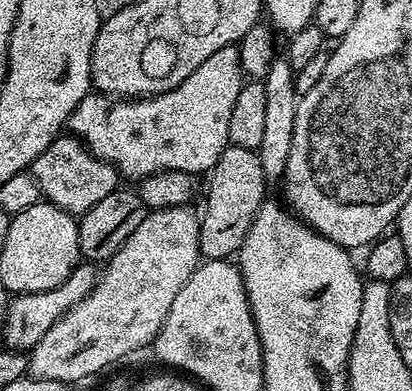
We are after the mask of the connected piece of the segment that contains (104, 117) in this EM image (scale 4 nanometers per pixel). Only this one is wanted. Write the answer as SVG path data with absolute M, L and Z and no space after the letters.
M237 46L225 47L220 49L220 53L212 53L212 57L208 57L208 61L200 65L200 69L184 77L184 81L180 81L180 85L176 85L176 89L171 91L114 102L109 95L86 95L71 113L68 127L93 155L117 169L123 180L141 181L161 171L183 171L197 176L198 171L210 172L220 153L224 153L230 143L228 121L232 121L232 108L236 105L236 96L239 95L243 82L244 72Z

